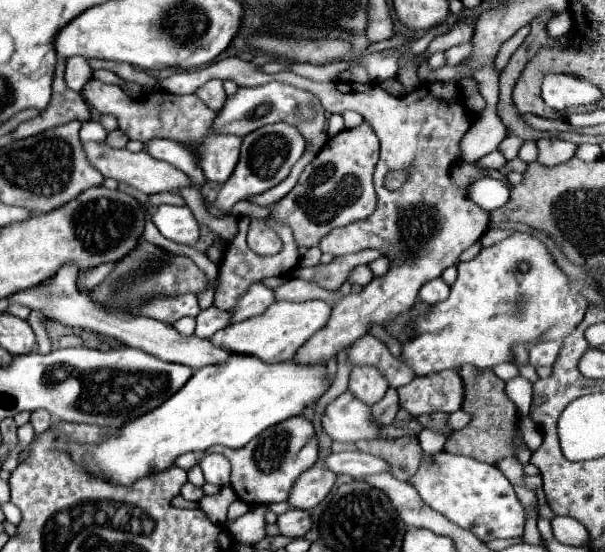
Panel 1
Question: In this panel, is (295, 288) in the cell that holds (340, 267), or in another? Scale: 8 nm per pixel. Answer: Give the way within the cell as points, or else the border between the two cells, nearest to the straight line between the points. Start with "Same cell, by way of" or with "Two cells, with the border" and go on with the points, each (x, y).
Two cells, with the border (292, 275), (294, 277), (302, 278), (303, 280), (309, 282), (314, 282), (315, 284), (321, 286), (321, 288), (325, 288), (325, 290), (332, 291)

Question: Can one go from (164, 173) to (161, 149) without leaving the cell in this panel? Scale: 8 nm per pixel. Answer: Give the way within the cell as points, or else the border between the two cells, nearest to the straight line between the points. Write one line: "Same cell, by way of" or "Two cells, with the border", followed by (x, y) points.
Two cells, with the border (144, 149), (153, 158), (168, 162), (179, 170), (184, 171), (185, 174), (189, 175), (189, 178), (192, 178), (196, 185)

